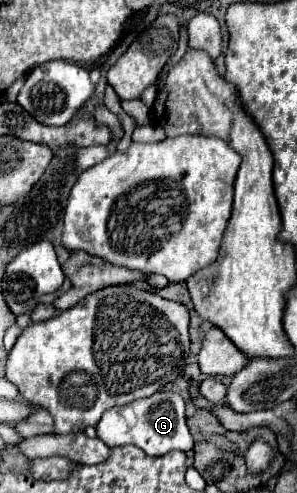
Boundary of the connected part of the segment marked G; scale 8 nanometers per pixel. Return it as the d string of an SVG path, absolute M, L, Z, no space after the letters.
M160 390L154 396L148 396L142 400L132 400L130 404L124 404L122 408L106 410L102 420L96 426L96 432L98 432L98 438L104 444L108 444L110 448L134 444L150 456L162 456L170 450L188 452L188 450L192 450L194 440L188 432L184 410L186 410L184 398L180 394Z

